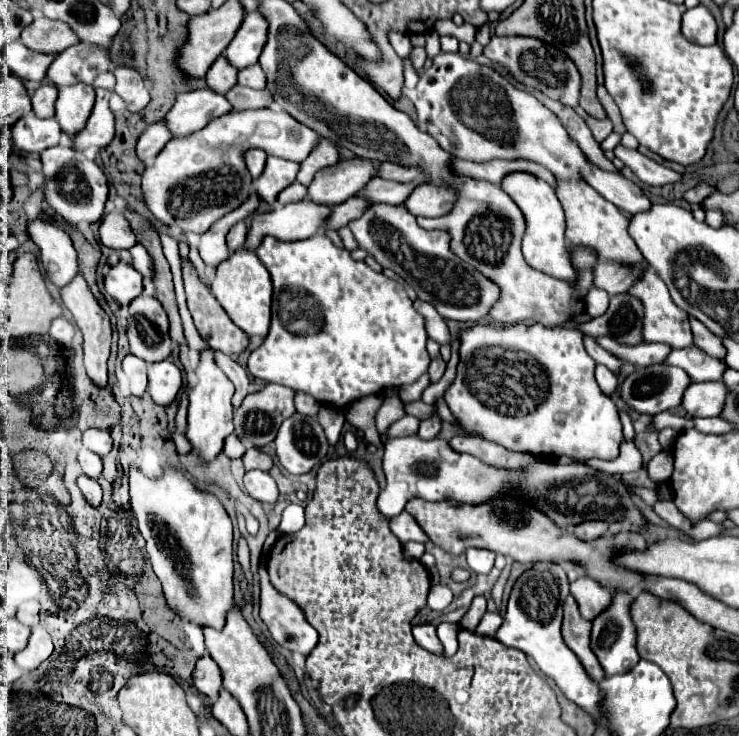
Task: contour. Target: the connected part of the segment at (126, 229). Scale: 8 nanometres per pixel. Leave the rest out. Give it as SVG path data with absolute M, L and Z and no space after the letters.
M113 211L103 217L99 235L101 235L101 243L109 249L131 249L137 243L131 225L127 223L125 215L119 211Z

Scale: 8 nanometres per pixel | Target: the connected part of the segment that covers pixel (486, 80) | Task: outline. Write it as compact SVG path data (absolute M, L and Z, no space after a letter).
M439 53L433 59L433 65L419 77L419 83L409 97L417 109L417 125L457 159L475 163L487 163L491 159L529 159L547 167L561 181L577 179L581 177L581 169L589 167L587 157L569 137L563 123L559 123L559 117L549 111L535 95L517 89L495 69L473 59L463 59L459 53Z

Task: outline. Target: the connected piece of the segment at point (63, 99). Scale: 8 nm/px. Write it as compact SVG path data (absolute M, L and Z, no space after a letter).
M75 83L67 87L59 87L59 97L55 103L55 119L63 127L65 135L73 135L83 123L87 115L91 115L91 107L95 103L95 89L87 83Z

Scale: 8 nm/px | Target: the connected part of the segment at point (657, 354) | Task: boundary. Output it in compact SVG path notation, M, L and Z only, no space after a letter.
M597 339L597 343L609 351L611 355L615 355L619 361L623 363L631 363L635 367L649 367L655 363L661 363L665 359L665 355L669 355L671 347L663 347L663 343L639 343L639 345L619 345L615 343L615 339Z

